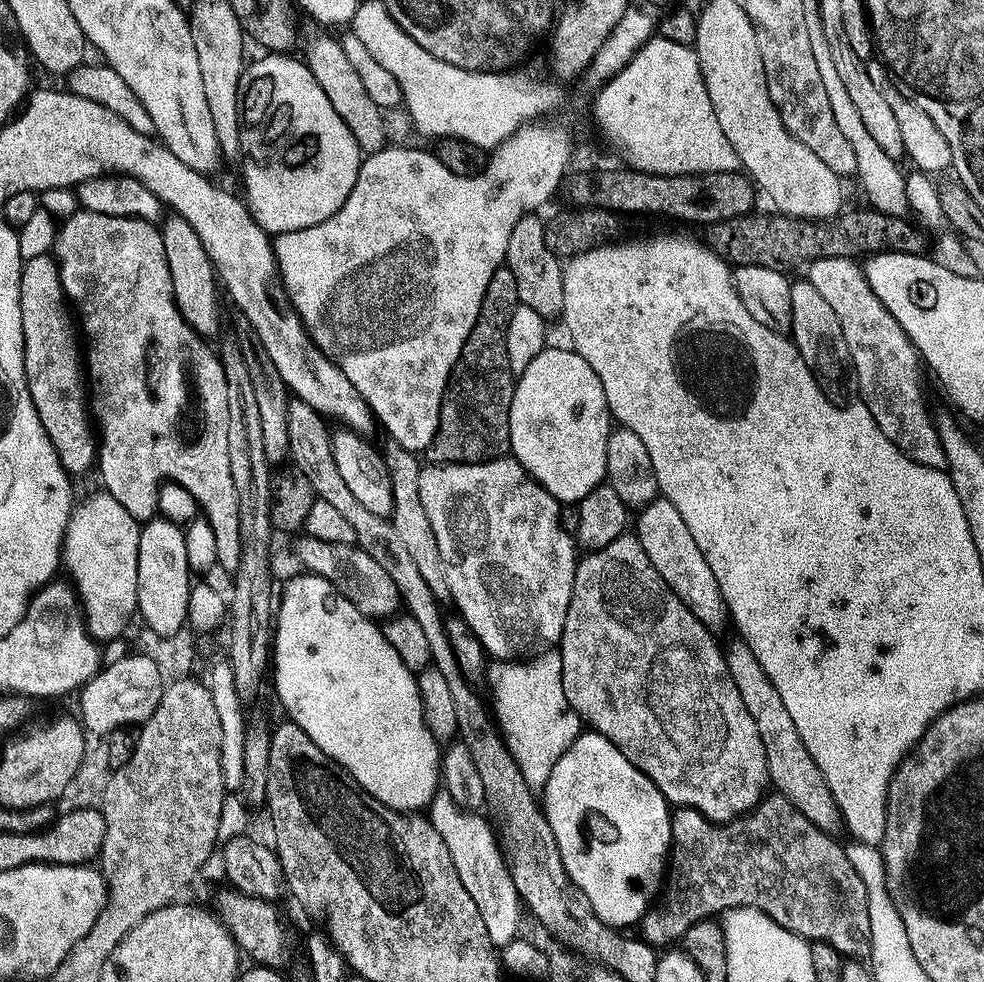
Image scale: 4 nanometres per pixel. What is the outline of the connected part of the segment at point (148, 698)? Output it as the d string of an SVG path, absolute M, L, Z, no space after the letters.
M139 654L124 656L113 664L105 663L91 680L79 689L79 719L89 733L106 737L117 728L127 729L132 724L143 725L154 714L160 701L162 687L158 676L158 667L150 658Z

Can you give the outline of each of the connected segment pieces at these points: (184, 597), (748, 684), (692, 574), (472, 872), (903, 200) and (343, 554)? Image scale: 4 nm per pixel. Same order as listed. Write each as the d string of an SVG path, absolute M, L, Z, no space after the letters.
M161 516L145 521L139 534L136 591L137 611L143 623L162 637L178 636L187 623L191 585L183 527Z
M733 638L728 648L726 644L722 653L730 678L734 686L738 686L738 694L742 694L742 706L746 706L750 718L754 718L754 726L758 726L758 738L762 738L762 750L766 750L766 766L771 787L779 795L785 796L799 812L806 814L806 818L810 818L814 826L831 833L832 827L841 823L840 812L802 738L798 738L798 730L794 730L794 720L787 713L778 690L774 690L766 670L758 666L750 646L746 646L746 642L739 638Z
M655 498L639 509L634 516L634 535L640 543L641 550L650 558L650 566L658 570L662 582L670 586L670 590L687 606L690 614L698 618L710 630L717 630L729 623L728 607L724 604L722 594L718 590L718 582L706 562L702 558L702 550L698 550L698 542L690 534L682 514L677 508L663 498Z
M443 788L437 789L432 796L426 815L441 835L442 842L445 842L450 858L454 861L454 868L458 871L459 881L463 883L470 898L473 898L493 947L503 948L517 937L522 901L497 837L494 832L492 836L487 822L480 816L481 813L459 808L449 792Z
M831 73L825 79L826 95L830 102L830 111L834 116L834 125L838 126L839 133L846 138L850 146L853 147L854 157L857 163L855 179L860 179L860 188L864 191L867 202L873 209L889 214L904 214L909 211L907 194L905 193L905 173L900 173L897 161L878 142L874 142L873 136L868 133L866 126L862 123L862 118L858 115L858 110L854 107L854 102L850 99L850 94L846 91L846 86L842 86L842 78L838 78L835 73Z
M303 538L296 544L296 556L305 564L313 576L326 578L342 593L363 616L369 618L391 618L401 611L400 592L394 586L390 574L370 558L363 548L355 543L335 544L334 542Z

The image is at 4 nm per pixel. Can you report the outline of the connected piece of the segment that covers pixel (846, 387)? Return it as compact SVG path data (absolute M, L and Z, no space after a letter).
M793 279L790 285L790 339L824 397L833 402L847 401L851 397L848 395L854 392L854 373L850 350L846 350L846 338L842 338L842 326L838 326L834 310L830 310L822 294L810 286L808 279Z

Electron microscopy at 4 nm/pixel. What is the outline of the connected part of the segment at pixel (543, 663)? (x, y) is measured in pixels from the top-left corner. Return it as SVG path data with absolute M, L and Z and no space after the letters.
M541 651L527 662L489 663L486 684L492 687L492 700L496 703L494 720L512 760L520 767L522 778L526 778L532 789L543 789L558 758L562 758L564 751L582 731L582 721L566 702L566 694L562 690L559 651Z

